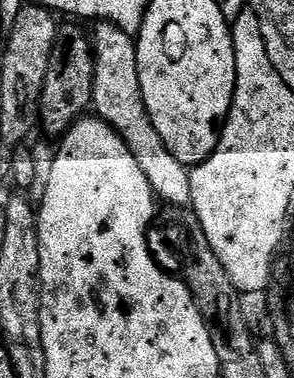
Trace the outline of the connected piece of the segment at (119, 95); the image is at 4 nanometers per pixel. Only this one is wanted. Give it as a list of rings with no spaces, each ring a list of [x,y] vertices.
[[[100,22],[96,31],[93,31],[93,46],[95,48],[95,84],[93,85],[93,111],[104,123],[108,123],[112,129],[129,145],[129,153],[137,157],[137,165],[141,165],[141,173],[145,173],[145,181],[149,181],[152,191],[155,192],[156,200],[168,203],[171,207],[191,207],[191,186],[189,177],[191,172],[161,141],[161,133],[153,129],[153,121],[145,109],[145,101],[141,93],[141,81],[137,73],[137,49],[136,40],[129,33],[125,33],[119,27],[111,23]]]

